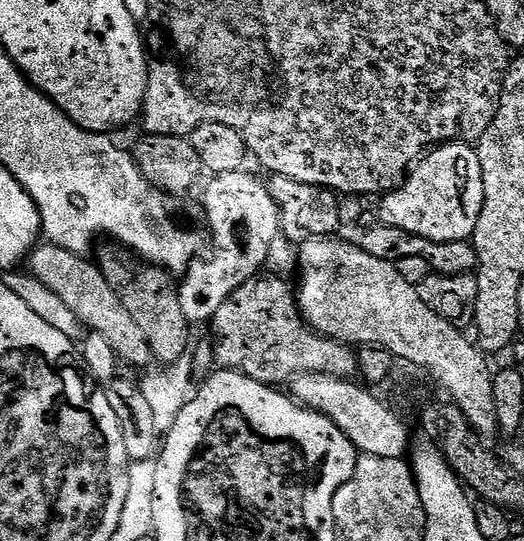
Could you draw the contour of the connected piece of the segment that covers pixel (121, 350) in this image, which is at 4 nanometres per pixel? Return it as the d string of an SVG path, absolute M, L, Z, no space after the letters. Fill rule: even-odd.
M44 241L31 252L31 263L30 273L38 277L38 281L50 285L50 289L74 312L74 317L78 317L80 324L88 331L102 333L102 337L110 341L121 364L144 367L148 362L153 362L154 356L146 341L146 333L142 333L142 328L135 323L126 305L122 305L122 297L118 297L110 281L106 281L106 277L93 260L91 263L84 255L75 255L73 251L55 247L53 243Z

